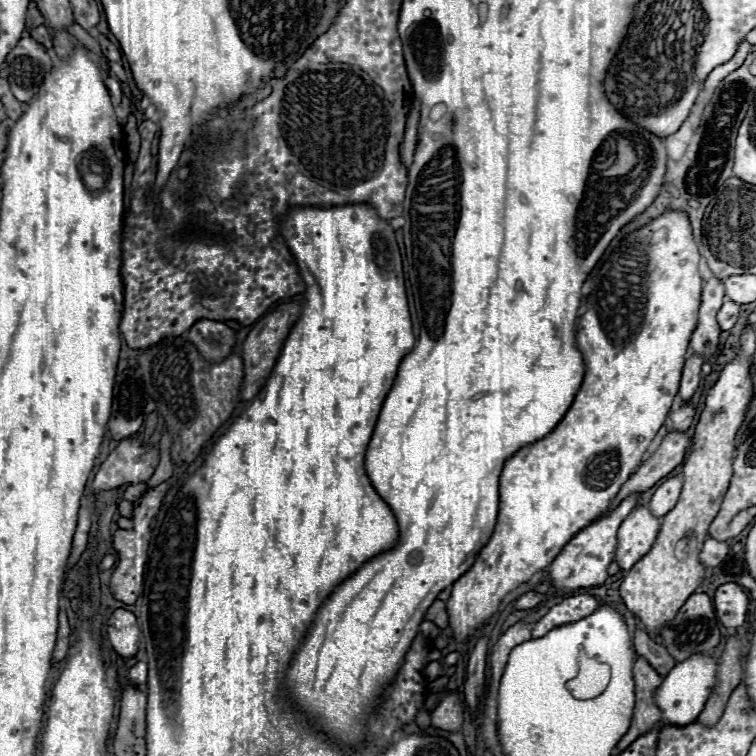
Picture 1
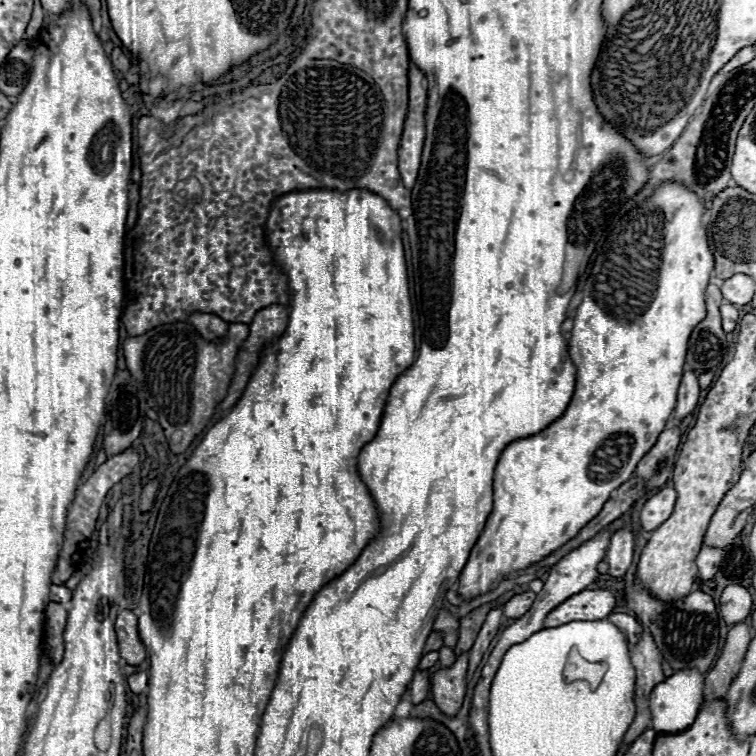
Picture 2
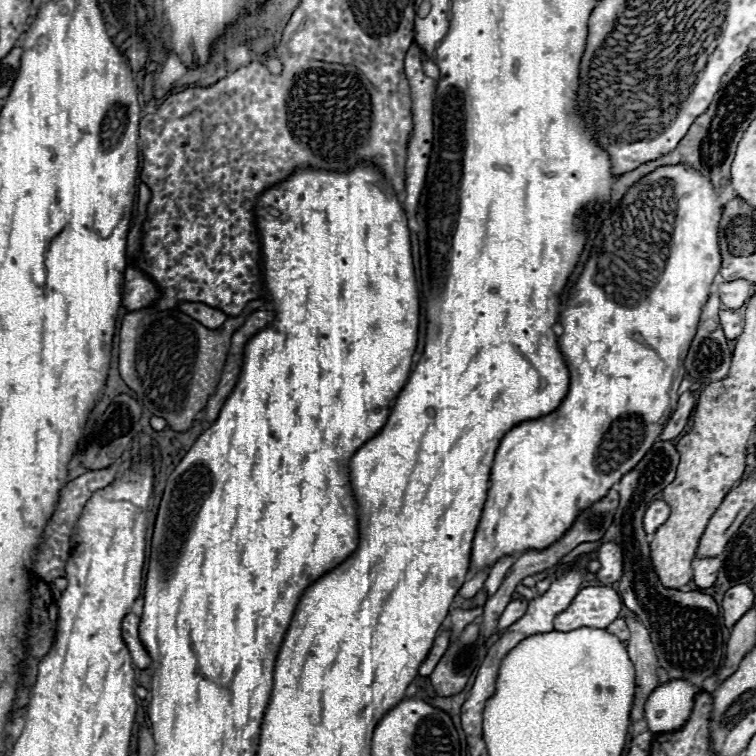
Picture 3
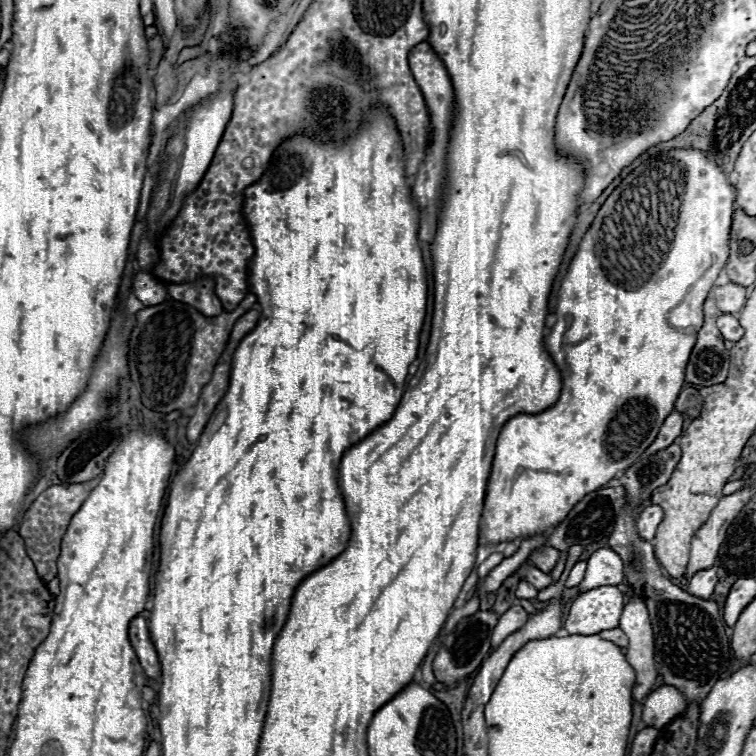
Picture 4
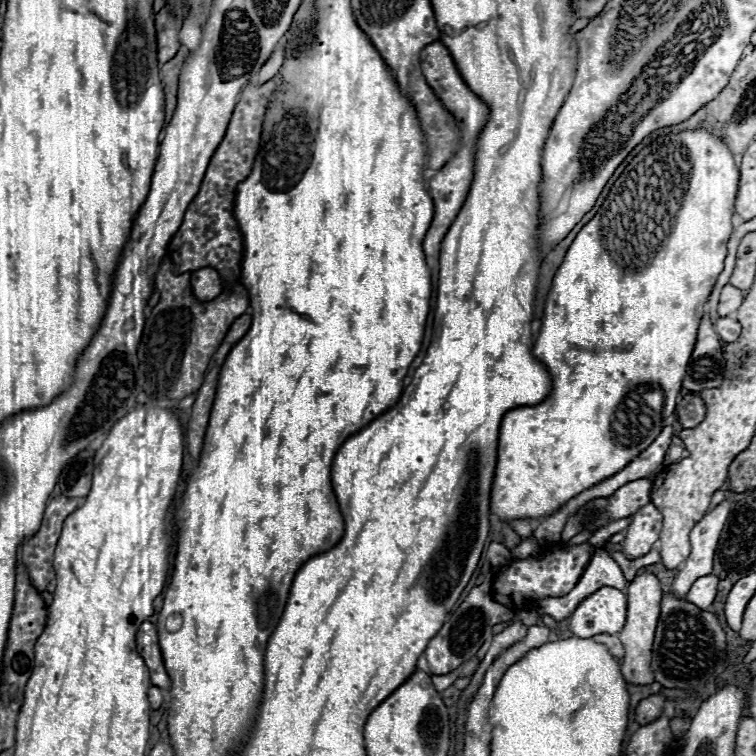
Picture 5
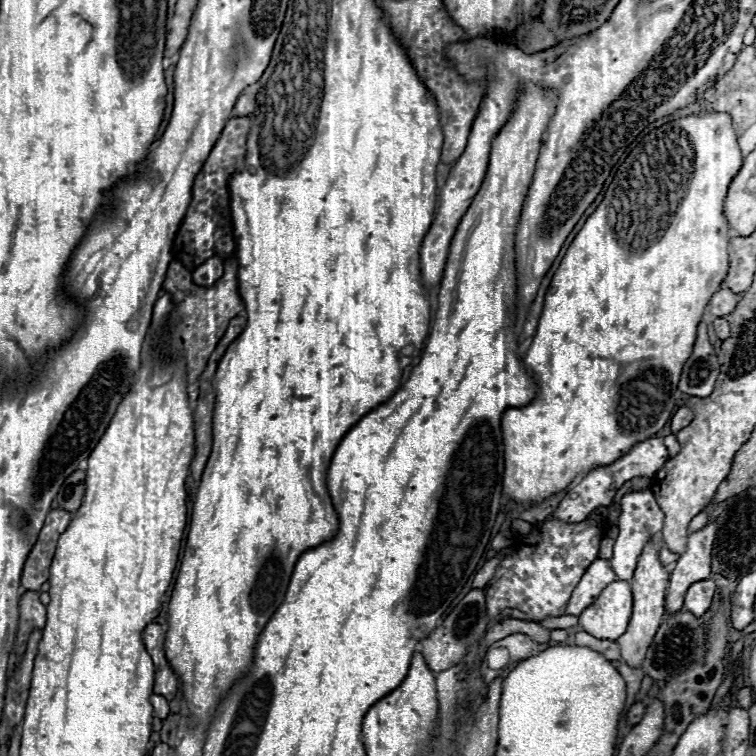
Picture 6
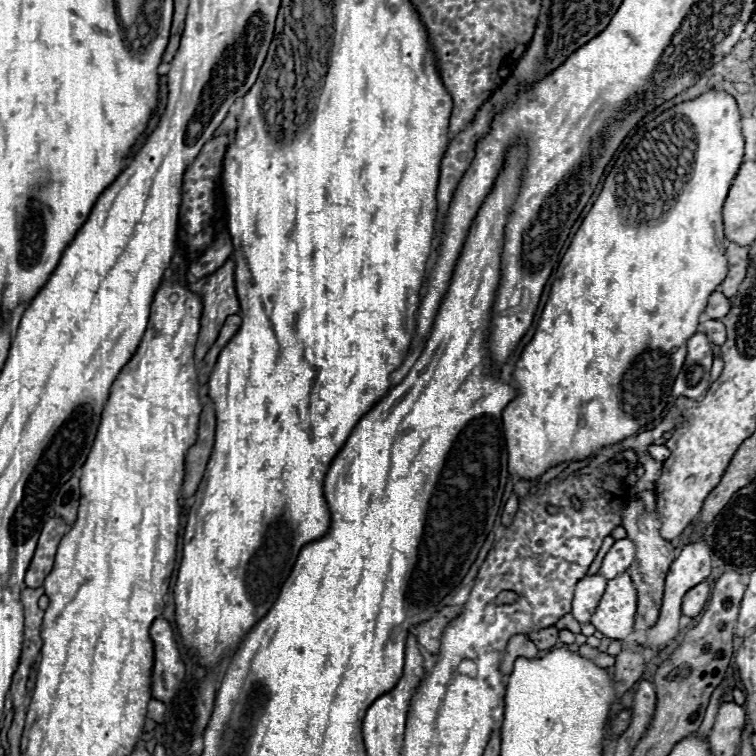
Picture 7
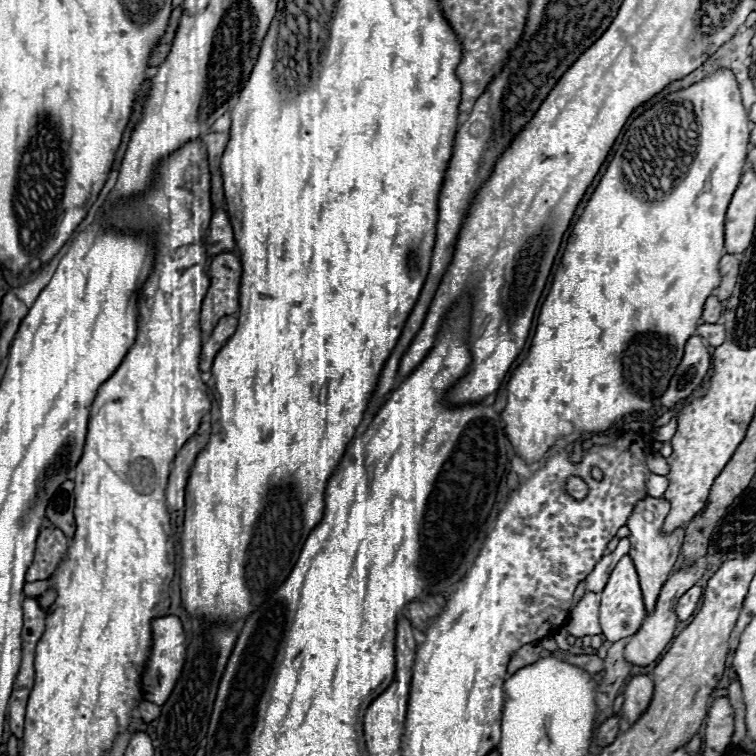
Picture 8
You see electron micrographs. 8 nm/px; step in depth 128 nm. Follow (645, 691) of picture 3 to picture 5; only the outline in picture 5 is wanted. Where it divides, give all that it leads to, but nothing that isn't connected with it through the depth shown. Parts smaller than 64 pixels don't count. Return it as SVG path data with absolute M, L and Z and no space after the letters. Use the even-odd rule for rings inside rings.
M646 572L646 574L638 574L626 588L626 596L628 596L628 614L626 614L626 624L620 630L618 638L624 644L624 658L622 658L622 674L624 678L634 684L634 686L646 686L654 682L654 672L650 668L650 660L652 660L652 642L654 642L654 630L658 624L658 614L660 614L660 600L662 600L662 588L660 588L660 580Z

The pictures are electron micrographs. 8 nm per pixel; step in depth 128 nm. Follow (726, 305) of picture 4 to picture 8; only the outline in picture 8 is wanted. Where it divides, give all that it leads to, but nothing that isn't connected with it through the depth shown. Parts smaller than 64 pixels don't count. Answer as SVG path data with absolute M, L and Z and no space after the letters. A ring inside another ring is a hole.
M710 296L704 306L702 322L718 322L720 316L722 316L722 302L716 296Z

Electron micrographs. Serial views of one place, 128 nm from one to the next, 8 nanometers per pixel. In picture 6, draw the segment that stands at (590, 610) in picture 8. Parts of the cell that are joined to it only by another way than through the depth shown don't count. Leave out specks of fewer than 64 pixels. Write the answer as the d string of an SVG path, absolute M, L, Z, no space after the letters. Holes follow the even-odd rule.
M594 560L590 564L590 568L584 572L580 584L576 586L576 590L572 592L568 604L566 604L566 610L564 614L570 614L570 616L578 616L582 614L582 610L586 606L590 606L590 602L594 602L594 598L598 598L598 594L610 584L610 582L616 582L618 576L614 574L612 566L608 560Z

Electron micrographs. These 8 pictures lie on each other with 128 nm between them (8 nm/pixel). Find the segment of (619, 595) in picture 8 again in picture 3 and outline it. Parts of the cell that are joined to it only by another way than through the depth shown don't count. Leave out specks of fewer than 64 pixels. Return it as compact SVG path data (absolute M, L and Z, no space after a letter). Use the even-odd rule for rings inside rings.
M608 586L582 588L570 606L554 618L554 630L568 632L582 626L606 628L618 618L622 600L616 590Z

